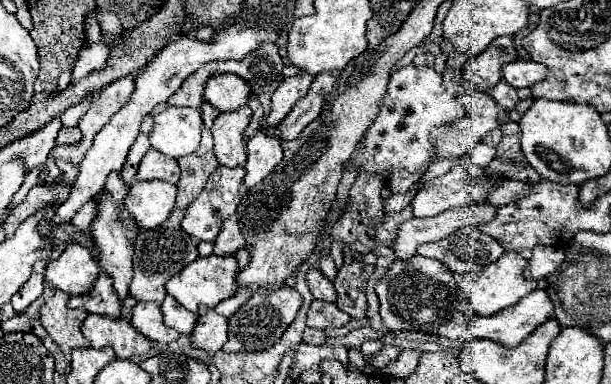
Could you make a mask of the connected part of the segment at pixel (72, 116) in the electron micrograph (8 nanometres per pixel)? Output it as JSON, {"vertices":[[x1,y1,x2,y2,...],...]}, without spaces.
{"vertices":[[87,94,77,106,71,106,69,110,63,112,63,126,77,126,79,118,89,110,89,104,91,104,91,94]]}

